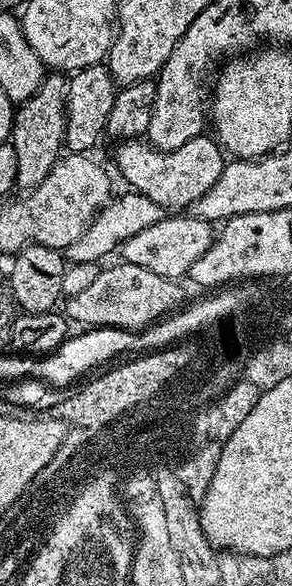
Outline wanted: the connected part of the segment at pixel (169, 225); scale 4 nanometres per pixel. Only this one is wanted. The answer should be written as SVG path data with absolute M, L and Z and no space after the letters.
M166 214L160 222L152 222L152 226L123 241L120 255L125 263L144 266L144 270L152 270L155 274L178 282L189 273L192 262L196 262L196 258L210 249L215 235L215 225L209 220L189 214Z

